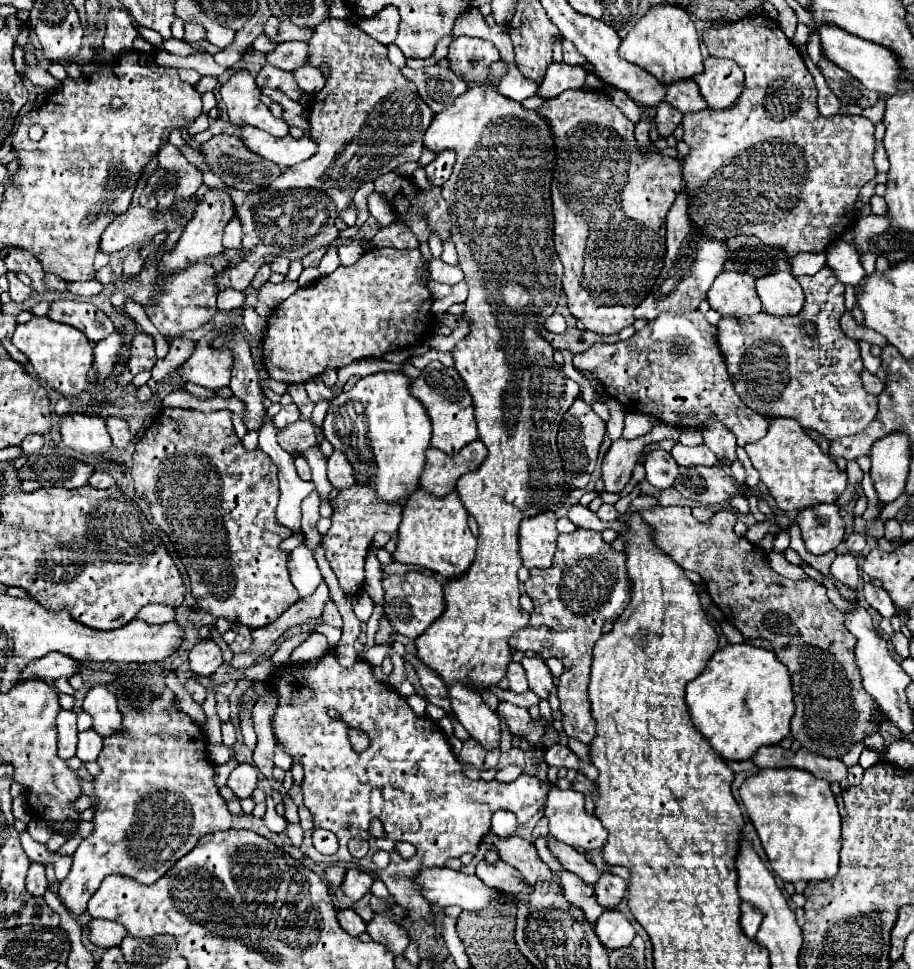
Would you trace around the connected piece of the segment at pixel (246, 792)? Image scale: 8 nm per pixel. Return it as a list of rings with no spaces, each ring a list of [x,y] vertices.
[[[237,765],[227,779],[227,787],[235,793],[235,797],[245,799],[251,797],[253,789],[257,787],[257,769],[253,765]]]

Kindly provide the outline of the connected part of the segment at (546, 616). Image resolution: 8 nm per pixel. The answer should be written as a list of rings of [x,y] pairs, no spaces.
[[[577,529],[569,535],[559,535],[553,565],[549,569],[531,569],[525,581],[525,593],[533,601],[529,625],[509,637],[511,649],[531,649],[541,659],[557,657],[563,663],[565,671],[557,685],[563,731],[567,737],[575,737],[581,743],[591,743],[595,735],[595,721],[587,701],[593,645],[603,635],[603,625],[615,621],[631,599],[625,561],[627,555],[605,543],[599,531]]]

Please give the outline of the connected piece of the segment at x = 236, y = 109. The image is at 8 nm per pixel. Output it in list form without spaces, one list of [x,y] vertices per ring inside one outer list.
[[[233,71],[233,77],[221,85],[221,99],[227,107],[229,121],[235,127],[251,125],[277,137],[287,135],[289,125],[283,119],[273,117],[269,107],[259,101],[259,95],[259,87],[249,71]]]

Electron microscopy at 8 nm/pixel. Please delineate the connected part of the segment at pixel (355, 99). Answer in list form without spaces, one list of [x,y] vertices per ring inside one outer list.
[[[345,19],[321,23],[309,41],[313,67],[329,67],[329,81],[313,97],[309,123],[319,147],[311,159],[289,167],[271,183],[271,189],[313,187],[327,193],[339,213],[349,205],[365,181],[391,173],[395,167],[417,161],[423,151],[423,133],[431,123],[431,109],[417,95],[417,87],[387,61],[387,47]]]

